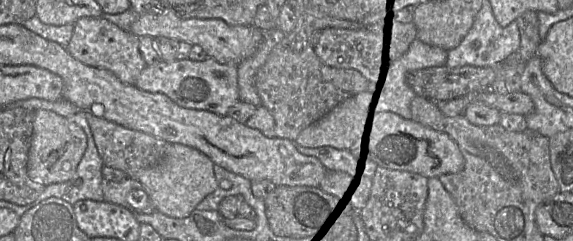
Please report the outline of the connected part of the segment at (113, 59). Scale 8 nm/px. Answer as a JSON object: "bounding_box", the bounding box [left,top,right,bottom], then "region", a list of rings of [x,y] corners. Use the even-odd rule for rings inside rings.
{"bounding_box":[68,17,147,84],"region":[[[82,17],[74,23],[68,52],[82,63],[111,71],[124,84],[135,82],[147,65],[139,50],[139,37],[104,17]]]}

